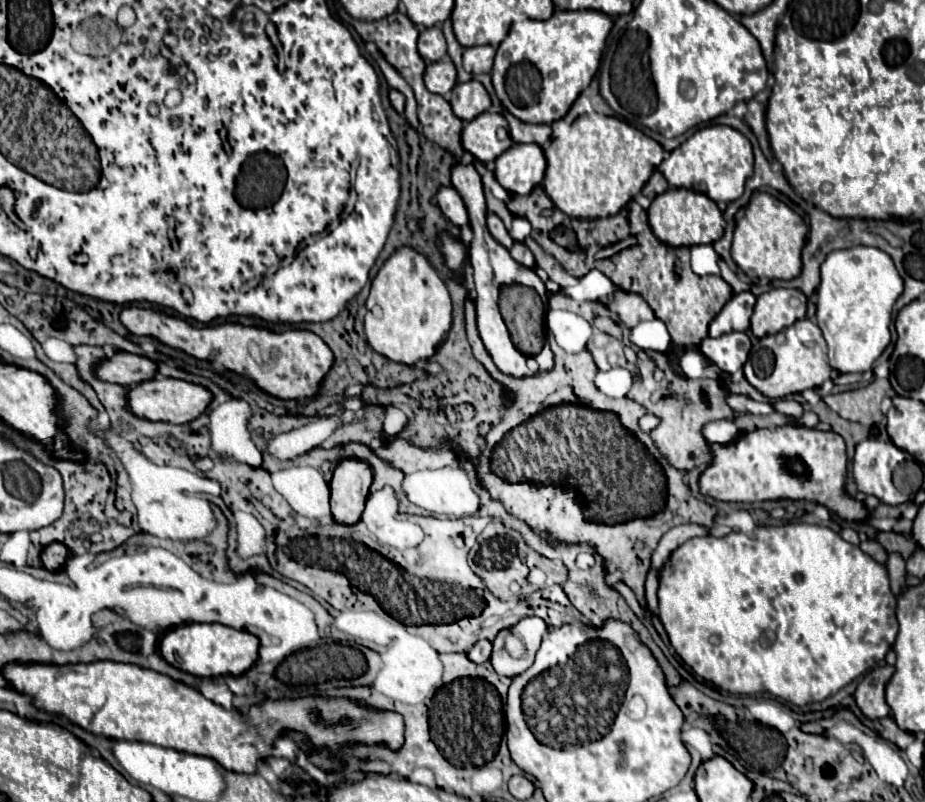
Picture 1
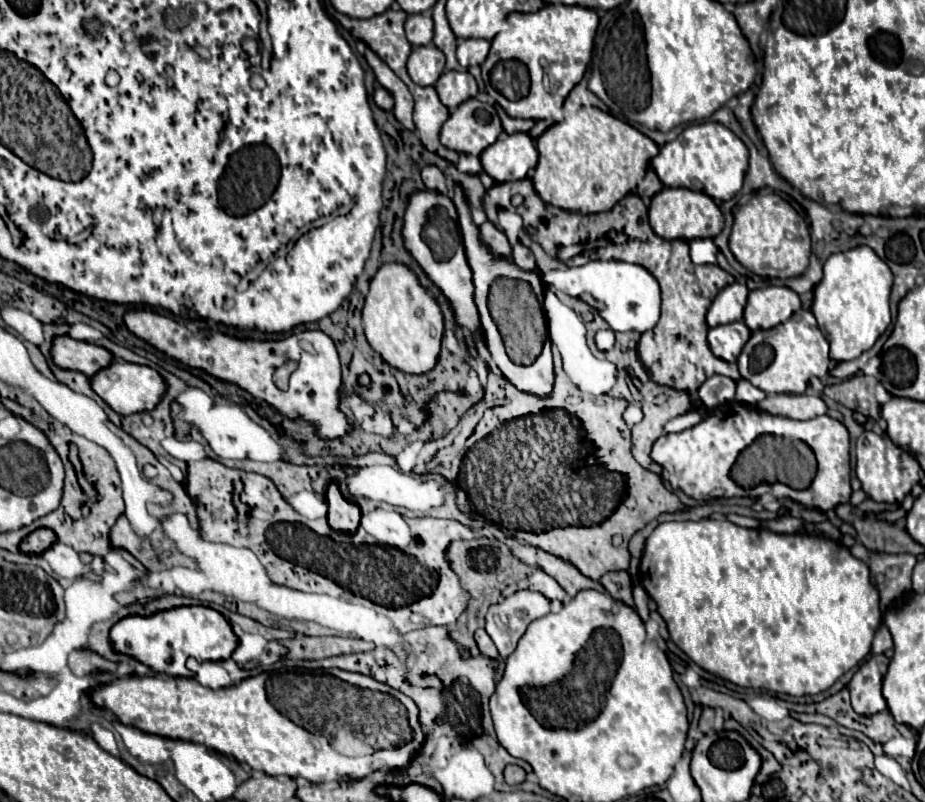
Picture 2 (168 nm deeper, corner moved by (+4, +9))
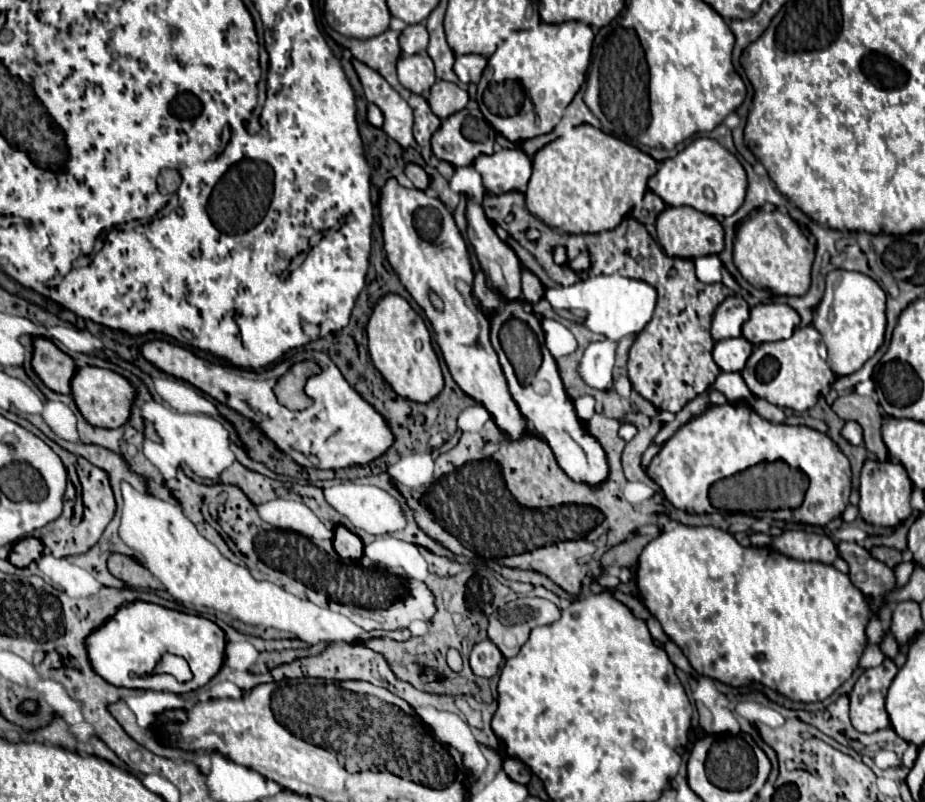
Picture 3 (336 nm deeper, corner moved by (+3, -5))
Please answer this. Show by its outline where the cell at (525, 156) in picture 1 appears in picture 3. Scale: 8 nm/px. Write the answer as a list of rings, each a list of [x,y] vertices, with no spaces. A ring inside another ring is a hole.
[[[505,148],[491,156],[483,154],[473,166],[481,174],[489,194],[505,194],[511,190],[525,192],[531,178],[531,160],[521,148]]]

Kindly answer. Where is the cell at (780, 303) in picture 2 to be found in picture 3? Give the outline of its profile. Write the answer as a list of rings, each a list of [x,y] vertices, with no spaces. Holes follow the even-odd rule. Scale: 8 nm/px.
[[[759,304],[751,308],[749,320],[743,324],[743,336],[751,344],[775,342],[791,338],[799,326],[799,314],[787,304]]]

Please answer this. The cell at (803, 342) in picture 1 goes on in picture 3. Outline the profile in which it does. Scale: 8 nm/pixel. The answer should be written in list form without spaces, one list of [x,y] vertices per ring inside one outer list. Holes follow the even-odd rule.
[[[813,326],[795,328],[789,340],[755,346],[741,376],[757,398],[797,412],[809,410],[820,397],[826,396],[835,380],[835,374],[827,366],[827,348]]]

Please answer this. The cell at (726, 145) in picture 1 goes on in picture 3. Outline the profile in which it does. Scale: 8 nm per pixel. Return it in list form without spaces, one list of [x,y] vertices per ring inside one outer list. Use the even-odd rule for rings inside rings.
[[[697,138],[675,158],[663,160],[655,176],[649,178],[649,188],[667,202],[667,206],[691,206],[711,216],[731,216],[745,200],[747,174],[741,162],[723,148],[717,140]]]

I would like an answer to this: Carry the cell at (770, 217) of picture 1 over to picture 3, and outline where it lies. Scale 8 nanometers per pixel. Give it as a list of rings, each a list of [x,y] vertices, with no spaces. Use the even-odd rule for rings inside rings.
[[[766,203],[752,211],[739,226],[734,239],[733,262],[741,276],[751,286],[769,290],[777,296],[803,296],[809,290],[815,248],[791,216]]]

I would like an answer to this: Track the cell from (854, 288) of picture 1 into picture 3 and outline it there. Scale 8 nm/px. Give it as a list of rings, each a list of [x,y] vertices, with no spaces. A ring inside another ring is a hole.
[[[833,270],[827,274],[827,288],[823,300],[819,302],[813,326],[823,336],[829,352],[829,366],[837,376],[847,376],[857,372],[883,344],[885,334],[885,300],[883,288],[863,272]]]

